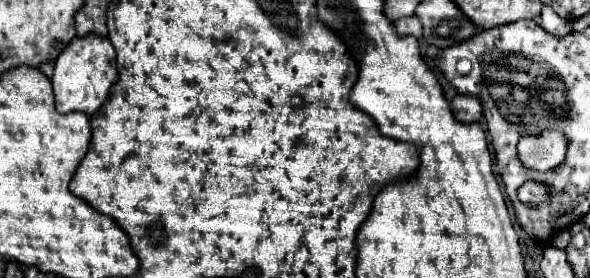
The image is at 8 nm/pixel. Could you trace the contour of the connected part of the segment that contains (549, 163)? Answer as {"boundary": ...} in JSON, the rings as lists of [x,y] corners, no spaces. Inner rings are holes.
{"boundary":[[[542,130],[542,132],[528,132],[518,140],[518,160],[528,170],[550,172],[558,168],[568,150],[566,134],[558,130]]]}

